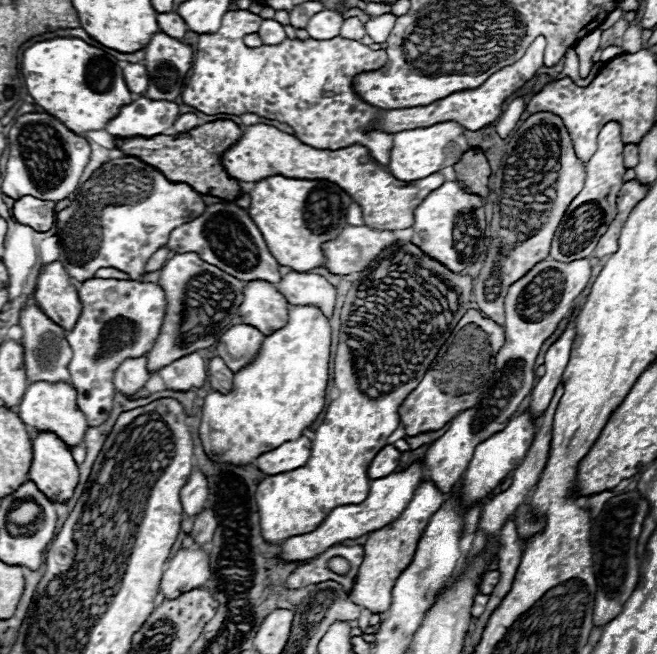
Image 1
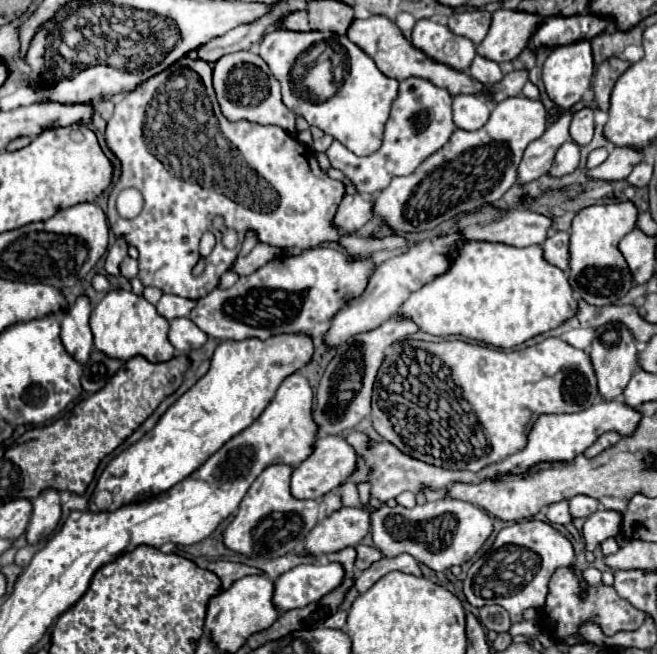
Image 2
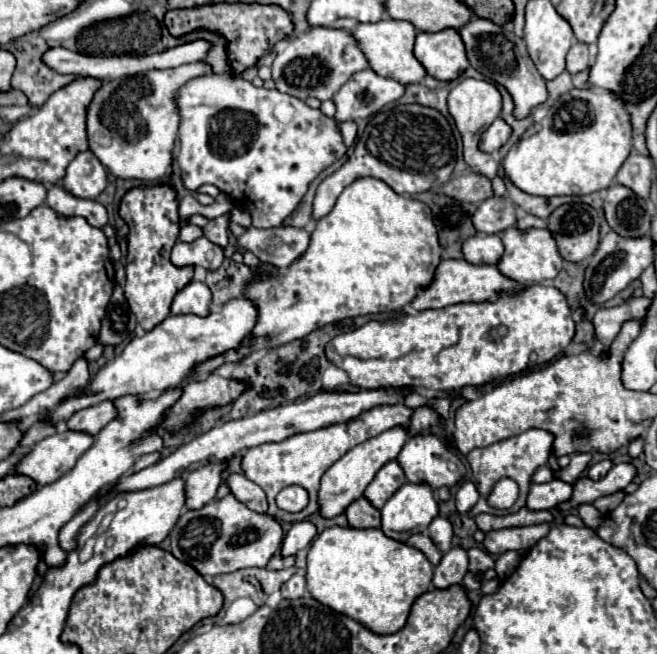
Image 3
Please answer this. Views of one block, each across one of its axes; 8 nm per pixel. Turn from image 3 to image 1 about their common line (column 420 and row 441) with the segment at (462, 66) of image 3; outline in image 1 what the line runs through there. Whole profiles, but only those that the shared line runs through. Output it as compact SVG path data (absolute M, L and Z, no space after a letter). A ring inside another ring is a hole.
M38 432L32 440L32 466L30 466L30 478L36 482L38 490L44 492L50 500L68 500L78 484L78 464L72 458L70 446L62 442L52 432Z

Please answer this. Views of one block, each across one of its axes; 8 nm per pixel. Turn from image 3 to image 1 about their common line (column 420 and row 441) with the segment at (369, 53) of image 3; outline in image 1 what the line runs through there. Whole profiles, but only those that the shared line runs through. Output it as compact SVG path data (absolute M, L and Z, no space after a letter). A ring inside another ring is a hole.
M30 382L28 390L24 392L24 398L16 406L16 412L18 412L18 416L22 418L22 422L26 426L32 426L34 430L50 430L60 440L64 440L70 448L80 444L86 430L88 430L86 416L76 404L76 390L74 390L74 386L70 382L56 382L56 384Z

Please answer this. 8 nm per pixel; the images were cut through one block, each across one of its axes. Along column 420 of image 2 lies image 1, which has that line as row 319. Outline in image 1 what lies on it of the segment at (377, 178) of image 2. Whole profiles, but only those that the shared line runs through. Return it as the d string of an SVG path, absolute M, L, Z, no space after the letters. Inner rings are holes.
M90 278L86 282L78 284L78 294L82 302L82 314L76 322L76 326L66 334L66 340L72 348L72 360L68 364L70 370L70 382L78 392L78 406L84 410L88 418L88 426L100 426L108 420L112 406L114 406L114 370L126 360L126 358L138 358L144 356L152 346L160 332L164 314L166 314L166 296L164 290L154 282L136 282L136 280L114 280L114 278Z

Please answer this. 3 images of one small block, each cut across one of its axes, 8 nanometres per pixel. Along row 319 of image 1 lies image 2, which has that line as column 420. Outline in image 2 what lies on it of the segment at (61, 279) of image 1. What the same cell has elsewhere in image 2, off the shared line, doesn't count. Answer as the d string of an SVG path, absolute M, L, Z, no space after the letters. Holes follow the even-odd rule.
M370 16L368 20L354 20L348 34L346 34L354 44L358 44L374 62L376 66L390 78L396 80L406 80L410 76L418 76L424 80L434 80L434 84L438 84L440 88L446 88L450 92L450 96L458 96L458 94L482 94L488 92L488 86L484 86L482 82L474 80L472 76L468 76L466 72L454 70L430 56L426 56L422 50L414 48L410 44L410 40L404 38L404 34L400 32L400 28L384 18L384 16Z

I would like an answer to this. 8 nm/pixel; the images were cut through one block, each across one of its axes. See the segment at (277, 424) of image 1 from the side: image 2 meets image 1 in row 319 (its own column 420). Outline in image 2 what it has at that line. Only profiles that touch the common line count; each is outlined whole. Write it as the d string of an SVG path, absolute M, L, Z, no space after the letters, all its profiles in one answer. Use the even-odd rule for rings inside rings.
M466 242L460 248L460 256L450 264L450 270L412 292L400 310L402 316L414 320L428 334L464 336L498 348L514 348L570 320L578 312L578 302L574 300L566 272L546 264L542 246L516 248L498 242Z

